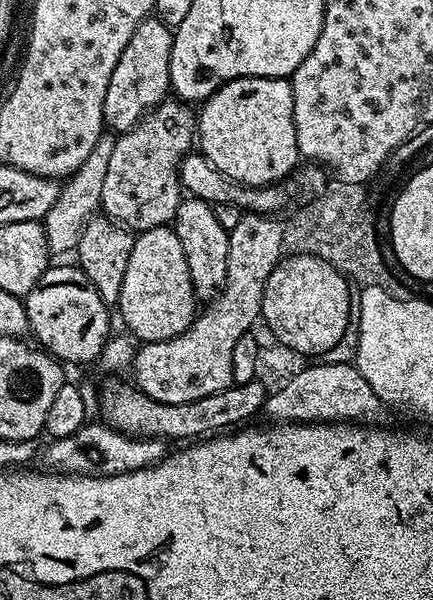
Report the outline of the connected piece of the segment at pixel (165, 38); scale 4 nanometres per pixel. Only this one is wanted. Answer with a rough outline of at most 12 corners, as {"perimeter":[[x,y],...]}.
{"perimeter":[[173,28],[130,37],[106,89],[104,126],[129,131],[169,98]]}

